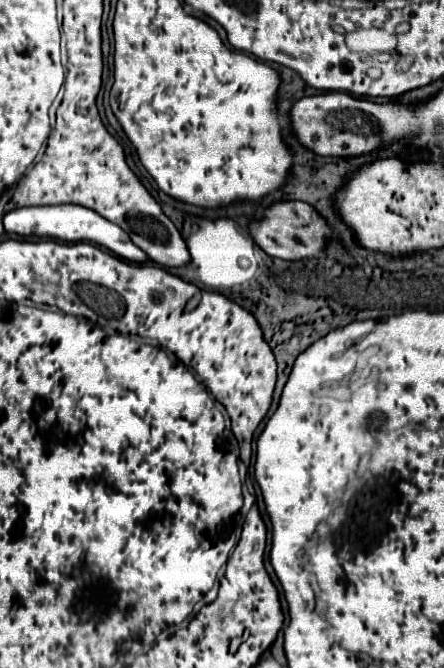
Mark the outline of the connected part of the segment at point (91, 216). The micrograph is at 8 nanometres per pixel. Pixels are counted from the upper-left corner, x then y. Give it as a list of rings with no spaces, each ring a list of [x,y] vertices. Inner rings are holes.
[[[47,205],[47,207],[21,207],[13,209],[3,217],[3,225],[7,233],[15,233],[21,237],[51,237],[51,239],[61,239],[67,243],[79,243],[79,241],[93,241],[101,247],[107,247],[113,251],[117,257],[133,263],[145,263],[149,257],[143,253],[131,239],[129,235],[117,227],[115,223],[99,217],[99,213],[91,209],[83,209],[81,205]]]

